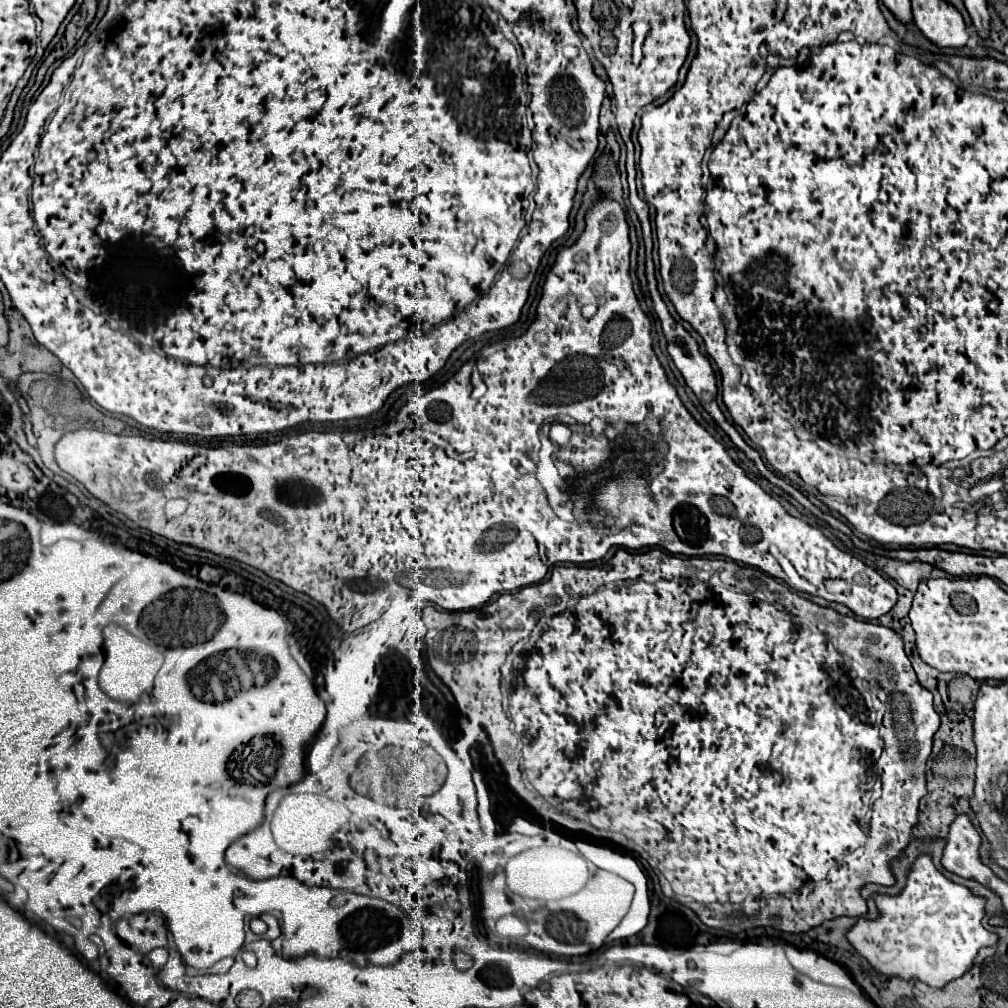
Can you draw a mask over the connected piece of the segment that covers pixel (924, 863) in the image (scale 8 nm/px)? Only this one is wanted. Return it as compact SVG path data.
M928 853L916 857L906 875L906 887L898 895L874 893L872 897L878 907L878 917L858 917L858 921L846 931L846 939L880 975L898 977L902 981L922 981L932 989L944 989L948 983L960 979L972 969L974 959L982 947L994 947L994 943L998 943L998 935L988 933L982 927L986 899L944 877L934 867L932 855Z

